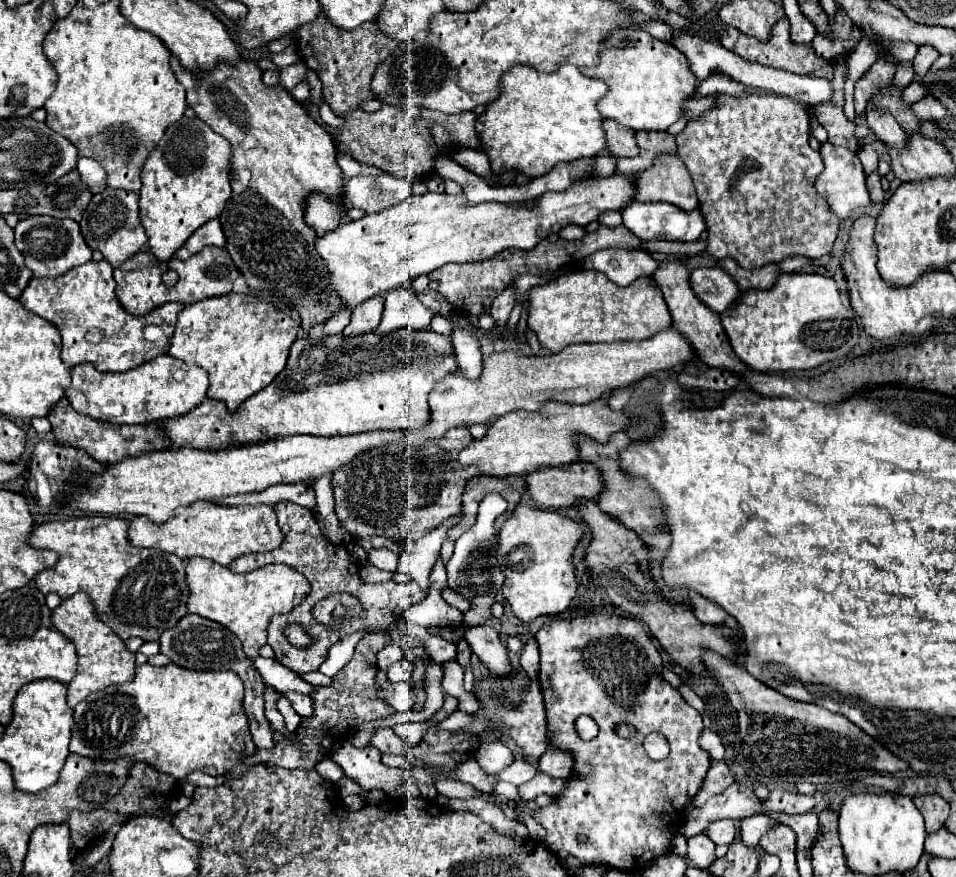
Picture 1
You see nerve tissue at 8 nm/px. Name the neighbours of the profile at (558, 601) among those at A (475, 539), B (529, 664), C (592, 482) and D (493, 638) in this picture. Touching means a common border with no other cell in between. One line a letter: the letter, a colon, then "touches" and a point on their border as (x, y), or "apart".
A: touches (497, 561)
B: apart
C: touches (544, 507)
D: apart

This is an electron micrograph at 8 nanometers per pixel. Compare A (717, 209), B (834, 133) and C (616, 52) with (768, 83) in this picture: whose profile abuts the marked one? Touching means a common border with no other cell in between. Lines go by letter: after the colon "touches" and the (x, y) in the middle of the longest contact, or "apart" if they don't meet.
A: touches (777, 94)
B: touches (827, 101)
C: touches (688, 60)

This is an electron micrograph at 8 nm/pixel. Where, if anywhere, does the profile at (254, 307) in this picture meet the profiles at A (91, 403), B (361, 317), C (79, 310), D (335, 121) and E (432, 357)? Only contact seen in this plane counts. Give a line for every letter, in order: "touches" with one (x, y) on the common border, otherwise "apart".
A: touches (194, 365)
B: apart
C: touches (170, 341)
D: apart
E: touches (258, 390)

